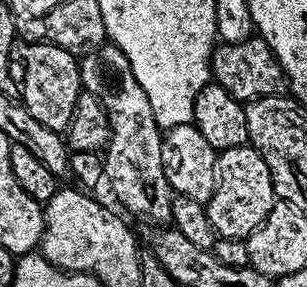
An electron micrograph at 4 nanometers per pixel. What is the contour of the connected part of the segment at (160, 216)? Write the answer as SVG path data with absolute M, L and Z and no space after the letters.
M105 41L92 53L80 56L81 86L105 106L109 118L109 141L103 148L104 182L113 195L133 215L142 215L153 225L165 225L171 220L173 186L163 173L161 156L162 128L157 126L151 103L131 73L125 54L114 43Z

